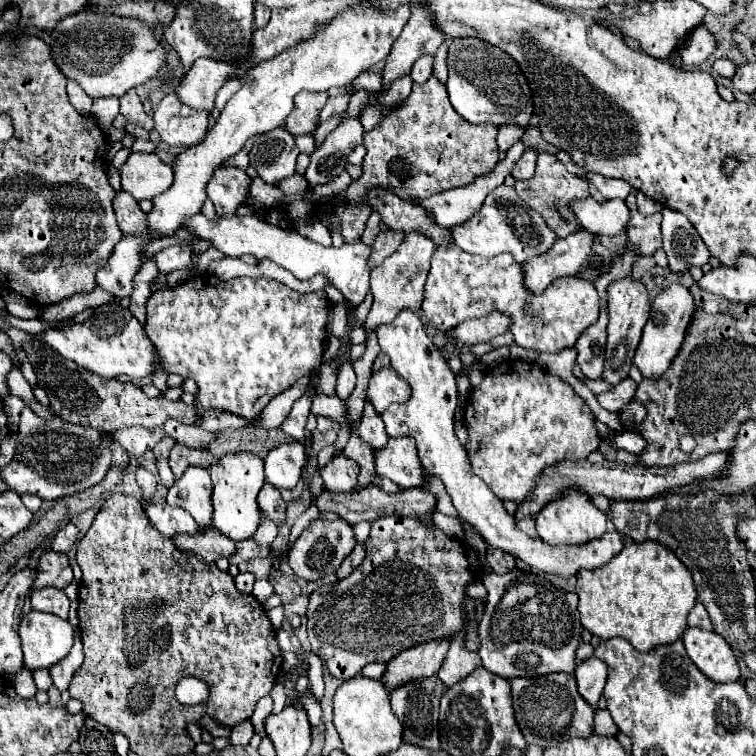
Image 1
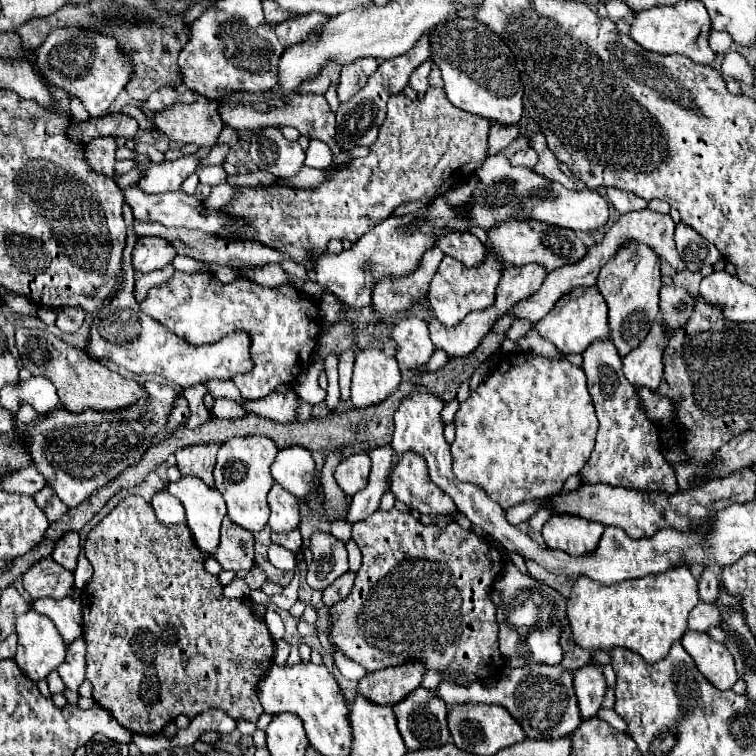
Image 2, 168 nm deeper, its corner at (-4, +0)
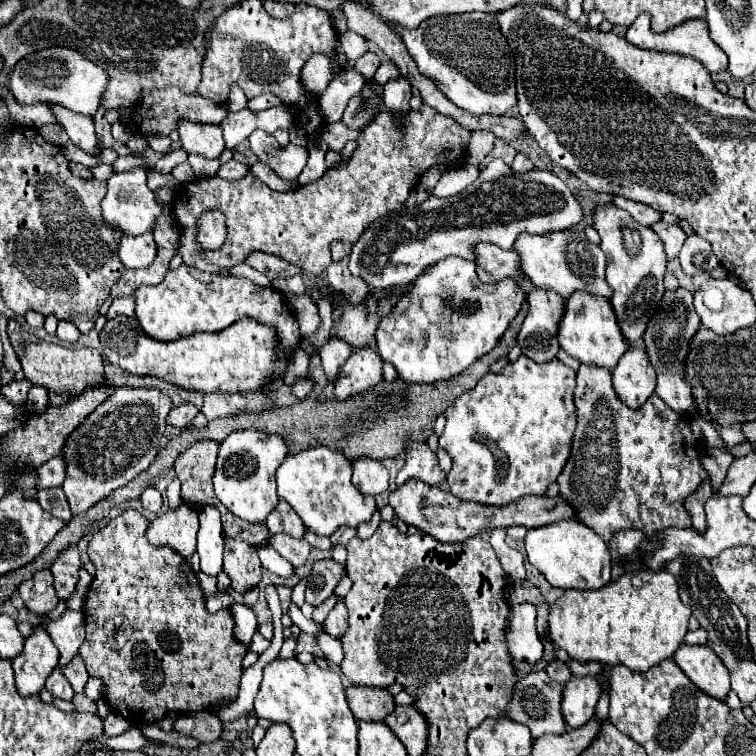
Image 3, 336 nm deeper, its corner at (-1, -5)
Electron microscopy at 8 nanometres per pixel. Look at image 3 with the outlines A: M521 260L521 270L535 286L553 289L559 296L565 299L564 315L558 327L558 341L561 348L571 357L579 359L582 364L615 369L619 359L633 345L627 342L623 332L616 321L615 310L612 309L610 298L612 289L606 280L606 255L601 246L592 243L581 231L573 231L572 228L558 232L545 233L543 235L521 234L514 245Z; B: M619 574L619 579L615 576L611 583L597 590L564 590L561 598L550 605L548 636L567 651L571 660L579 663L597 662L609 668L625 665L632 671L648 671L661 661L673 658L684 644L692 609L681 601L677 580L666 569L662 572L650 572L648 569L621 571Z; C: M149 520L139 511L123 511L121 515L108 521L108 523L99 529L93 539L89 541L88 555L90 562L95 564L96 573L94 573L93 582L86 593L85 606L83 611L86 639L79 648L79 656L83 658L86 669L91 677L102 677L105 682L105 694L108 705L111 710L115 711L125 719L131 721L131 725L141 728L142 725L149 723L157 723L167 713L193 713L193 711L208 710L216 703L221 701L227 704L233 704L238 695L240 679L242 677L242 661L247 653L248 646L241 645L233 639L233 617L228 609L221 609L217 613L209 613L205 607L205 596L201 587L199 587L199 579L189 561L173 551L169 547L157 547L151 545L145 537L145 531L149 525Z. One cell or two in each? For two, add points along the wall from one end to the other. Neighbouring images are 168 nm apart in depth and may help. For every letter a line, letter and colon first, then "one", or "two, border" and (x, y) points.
A: two, border (609, 298), (591, 294), (585, 290), (578, 290), (565, 300)
B: one
C: one

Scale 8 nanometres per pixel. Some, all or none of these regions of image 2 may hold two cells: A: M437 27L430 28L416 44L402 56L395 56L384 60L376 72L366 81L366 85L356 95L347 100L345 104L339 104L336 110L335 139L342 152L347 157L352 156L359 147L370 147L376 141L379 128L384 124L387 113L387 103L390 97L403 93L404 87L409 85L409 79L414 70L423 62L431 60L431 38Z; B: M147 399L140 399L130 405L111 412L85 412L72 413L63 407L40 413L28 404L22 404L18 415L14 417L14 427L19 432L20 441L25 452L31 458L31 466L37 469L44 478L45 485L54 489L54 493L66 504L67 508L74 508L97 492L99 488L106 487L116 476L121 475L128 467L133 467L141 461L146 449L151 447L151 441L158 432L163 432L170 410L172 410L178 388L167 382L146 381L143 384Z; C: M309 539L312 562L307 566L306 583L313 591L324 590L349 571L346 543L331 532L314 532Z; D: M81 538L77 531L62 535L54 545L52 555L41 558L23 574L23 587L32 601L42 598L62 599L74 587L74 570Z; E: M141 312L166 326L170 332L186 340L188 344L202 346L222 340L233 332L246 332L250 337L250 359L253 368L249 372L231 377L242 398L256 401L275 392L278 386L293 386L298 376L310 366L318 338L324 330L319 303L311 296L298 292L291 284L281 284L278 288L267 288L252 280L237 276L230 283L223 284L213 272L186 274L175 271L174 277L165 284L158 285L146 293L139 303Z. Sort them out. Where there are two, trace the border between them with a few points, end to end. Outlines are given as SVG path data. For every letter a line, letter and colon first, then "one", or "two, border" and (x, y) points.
A: one
B: one
C: one
D: two, border (51, 555), (55, 561), (72, 571)
E: one

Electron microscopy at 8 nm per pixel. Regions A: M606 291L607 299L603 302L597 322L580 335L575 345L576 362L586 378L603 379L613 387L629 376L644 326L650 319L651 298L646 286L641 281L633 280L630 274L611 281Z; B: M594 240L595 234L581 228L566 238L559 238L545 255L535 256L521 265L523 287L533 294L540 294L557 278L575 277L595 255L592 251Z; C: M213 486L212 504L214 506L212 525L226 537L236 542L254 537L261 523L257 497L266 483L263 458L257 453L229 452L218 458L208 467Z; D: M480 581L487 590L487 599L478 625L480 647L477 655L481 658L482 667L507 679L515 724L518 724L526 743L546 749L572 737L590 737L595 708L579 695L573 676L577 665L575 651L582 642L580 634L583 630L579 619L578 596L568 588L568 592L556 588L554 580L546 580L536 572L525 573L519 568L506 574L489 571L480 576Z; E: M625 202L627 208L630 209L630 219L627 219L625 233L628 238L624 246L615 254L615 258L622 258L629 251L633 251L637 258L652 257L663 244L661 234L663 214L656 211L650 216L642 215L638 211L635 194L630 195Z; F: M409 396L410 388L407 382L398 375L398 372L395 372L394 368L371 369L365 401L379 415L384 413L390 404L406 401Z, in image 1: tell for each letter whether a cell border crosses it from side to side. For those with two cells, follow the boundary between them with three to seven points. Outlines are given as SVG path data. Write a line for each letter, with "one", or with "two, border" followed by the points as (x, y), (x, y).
A: two, border (603, 306), (606, 309), (608, 320), (606, 324), (602, 378)
B: one
C: one
D: two, border (572, 673), (553, 671), (546, 674), (510, 676), (507, 679)
E: one
F: one

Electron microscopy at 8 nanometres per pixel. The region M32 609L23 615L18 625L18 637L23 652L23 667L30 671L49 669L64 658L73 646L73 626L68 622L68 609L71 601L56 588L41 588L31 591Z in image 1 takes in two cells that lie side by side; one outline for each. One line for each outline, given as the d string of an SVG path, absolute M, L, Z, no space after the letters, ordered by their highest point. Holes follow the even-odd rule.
M52 587L41 588L38 591L31 591L29 596L33 610L56 615L59 619L68 619L71 601L63 591Z
M31 609L18 625L23 667L30 671L49 669L73 646L73 626L56 615Z

